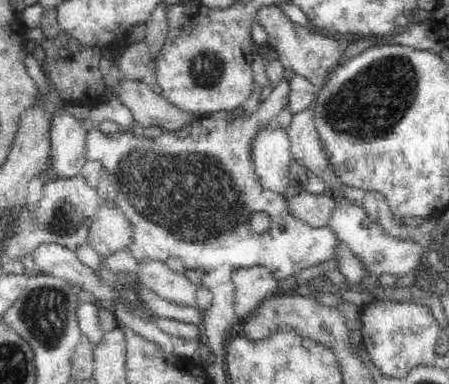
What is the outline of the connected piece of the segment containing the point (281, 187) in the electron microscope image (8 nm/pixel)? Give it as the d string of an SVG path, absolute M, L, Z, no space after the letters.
M277 122L266 124L260 130L260 134L252 140L250 151L252 151L254 170L266 193L285 195L290 188L290 168L295 163L291 153L291 140L287 129L282 129Z

